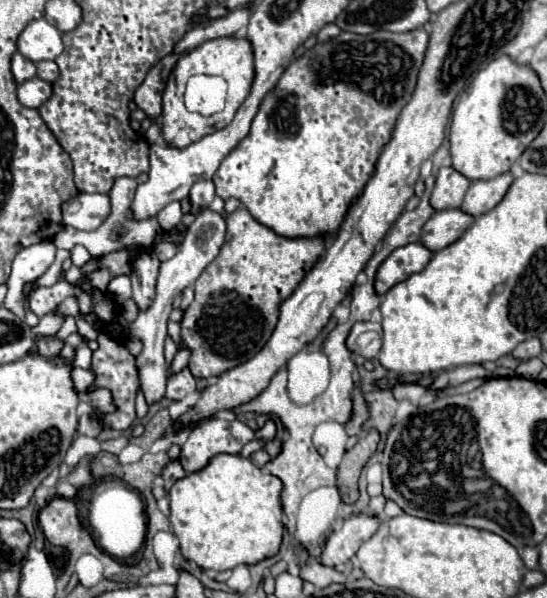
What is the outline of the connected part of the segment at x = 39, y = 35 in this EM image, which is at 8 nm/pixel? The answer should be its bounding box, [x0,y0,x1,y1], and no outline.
[17,19,63,63]

